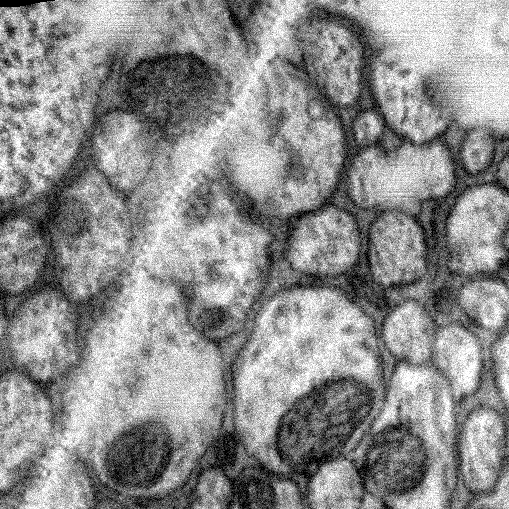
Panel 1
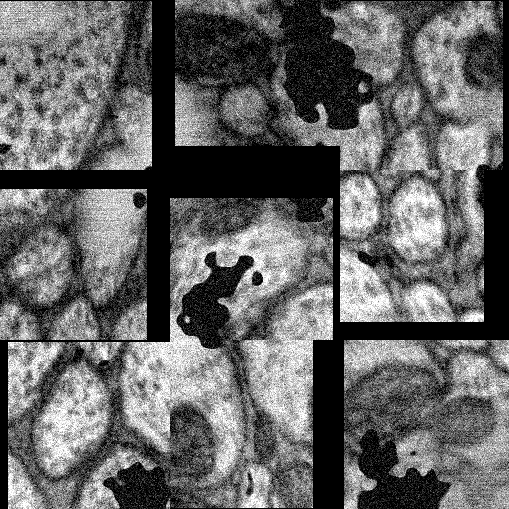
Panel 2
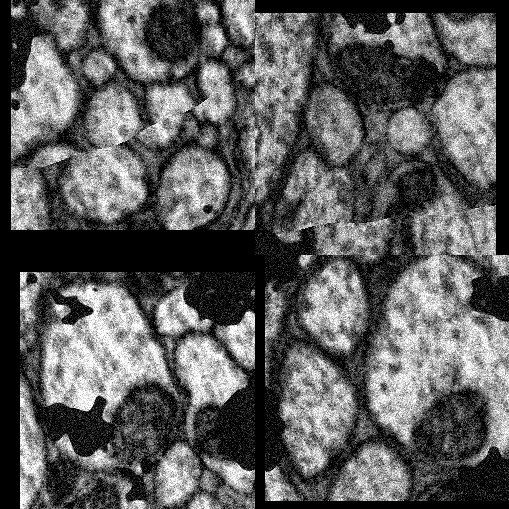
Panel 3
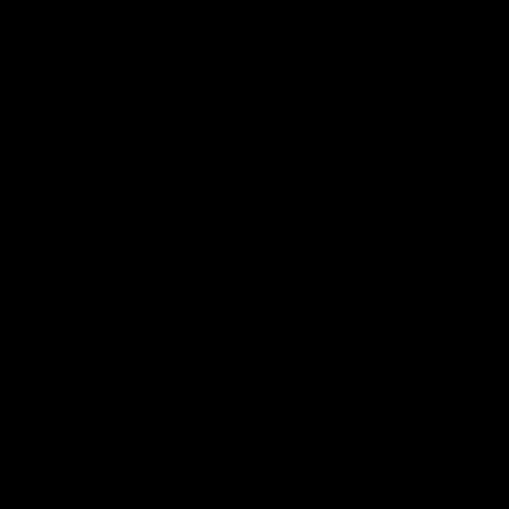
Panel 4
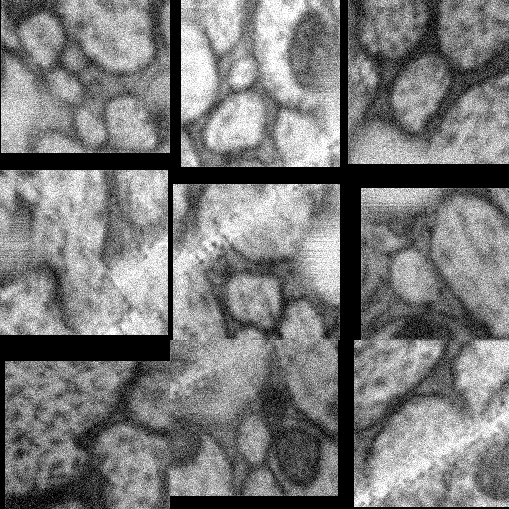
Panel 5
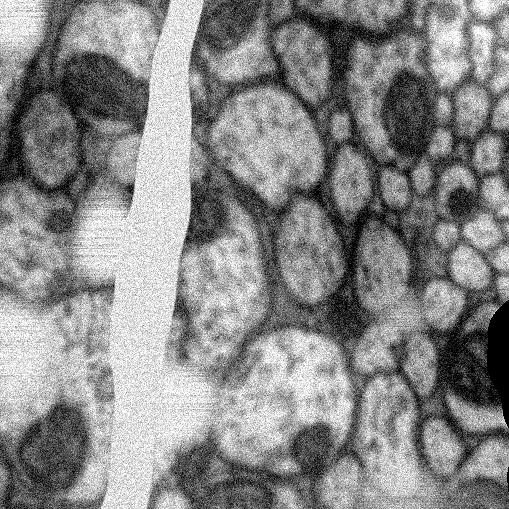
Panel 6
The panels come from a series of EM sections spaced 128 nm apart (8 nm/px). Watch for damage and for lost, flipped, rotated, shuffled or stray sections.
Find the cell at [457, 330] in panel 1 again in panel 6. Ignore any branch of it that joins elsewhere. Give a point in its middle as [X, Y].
[419, 358]

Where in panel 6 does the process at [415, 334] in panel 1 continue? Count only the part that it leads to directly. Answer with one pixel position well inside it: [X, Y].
[380, 346]

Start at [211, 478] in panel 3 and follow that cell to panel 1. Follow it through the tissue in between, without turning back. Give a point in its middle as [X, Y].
[372, 506]

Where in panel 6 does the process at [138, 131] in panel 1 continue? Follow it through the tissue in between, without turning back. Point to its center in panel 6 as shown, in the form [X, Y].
[50, 137]

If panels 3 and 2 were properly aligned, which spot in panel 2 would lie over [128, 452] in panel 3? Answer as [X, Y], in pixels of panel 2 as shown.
[359, 423]

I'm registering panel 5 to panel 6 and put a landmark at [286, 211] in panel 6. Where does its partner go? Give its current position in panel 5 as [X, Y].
[508, 338]

